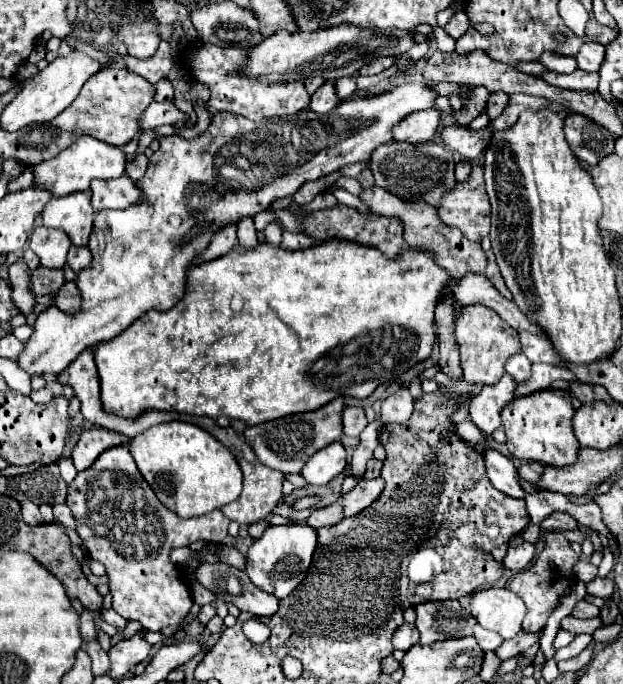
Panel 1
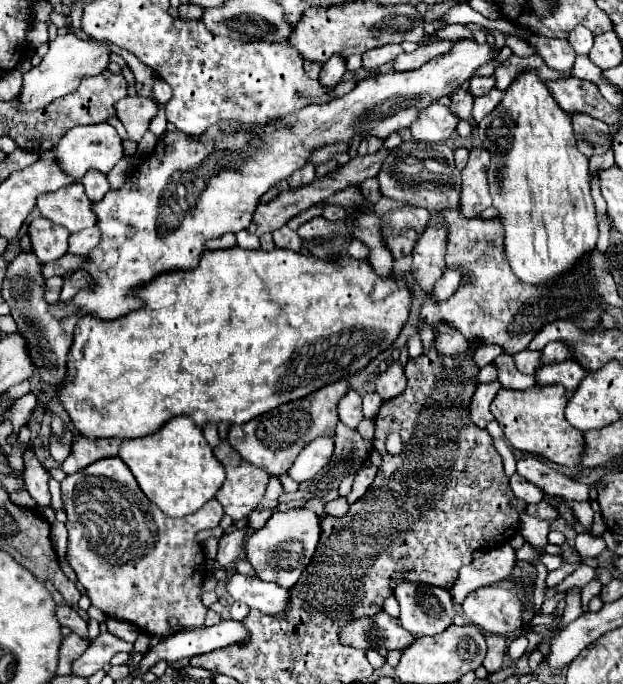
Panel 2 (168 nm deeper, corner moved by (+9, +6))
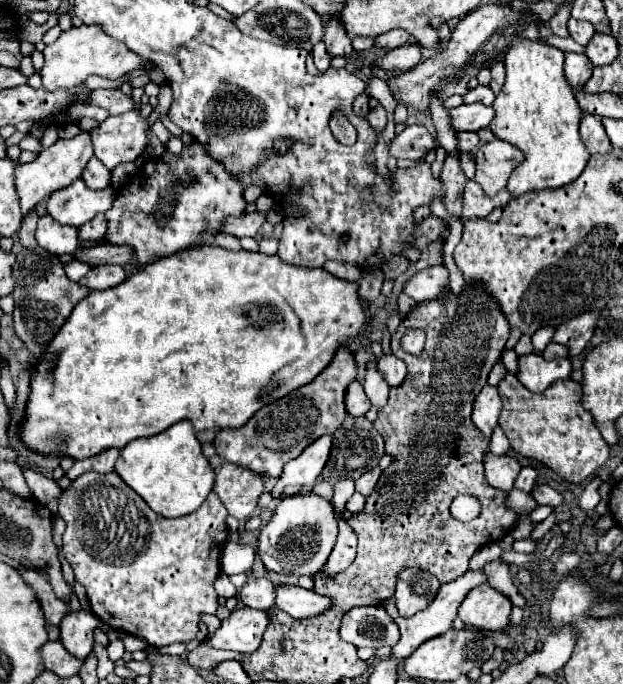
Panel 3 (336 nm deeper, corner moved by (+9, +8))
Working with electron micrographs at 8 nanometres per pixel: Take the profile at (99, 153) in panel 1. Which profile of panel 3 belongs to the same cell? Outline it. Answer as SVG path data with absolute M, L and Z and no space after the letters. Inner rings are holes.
M142 87L133 88L132 96L136 100L134 109L116 117L108 117L98 129L92 131L94 155L108 169L138 159L148 145L148 117L140 115L143 95Z

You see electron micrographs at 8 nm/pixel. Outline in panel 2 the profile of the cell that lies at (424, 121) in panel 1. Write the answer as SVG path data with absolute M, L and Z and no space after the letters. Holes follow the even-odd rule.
M430 103L430 107L426 107L426 111L422 111L422 115L418 115L418 119L410 125L410 133L416 141L440 143L454 133L458 121L460 119L454 117L448 107Z

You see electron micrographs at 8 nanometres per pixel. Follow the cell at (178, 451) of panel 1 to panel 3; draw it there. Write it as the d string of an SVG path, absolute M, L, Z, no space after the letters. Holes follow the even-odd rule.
M178 421L158 435L130 441L120 451L120 461L116 461L114 471L162 517L194 513L214 485L214 471L200 451L200 443L190 421Z

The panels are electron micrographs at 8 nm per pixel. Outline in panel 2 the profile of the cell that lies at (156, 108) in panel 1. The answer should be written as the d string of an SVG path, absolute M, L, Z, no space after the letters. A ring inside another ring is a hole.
M124 97L116 103L118 119L126 127L130 141L140 141L148 129L150 119L158 113L158 105L148 97Z

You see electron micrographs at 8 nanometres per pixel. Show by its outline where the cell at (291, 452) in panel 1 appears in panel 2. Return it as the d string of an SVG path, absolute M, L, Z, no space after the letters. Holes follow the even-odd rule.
M342 379L342 381L336 381L332 385L326 385L318 391L314 391L306 399L298 399L298 401L286 403L286 405L280 405L244 425L232 425L230 433L228 433L228 443L246 461L264 469L268 475L282 475L292 467L294 459L304 449L304 445L308 445L316 437L334 435L334 427L338 423L336 405L338 405L340 397L346 395L346 391L348 391L348 381Z

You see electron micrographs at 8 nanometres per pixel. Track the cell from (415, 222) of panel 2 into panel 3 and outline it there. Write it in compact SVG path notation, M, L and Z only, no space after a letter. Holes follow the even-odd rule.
M430 215L428 219L424 219L422 223L416 225L416 247L424 249L428 247L432 241L440 239L442 235L450 233L450 227L446 221L442 221L436 215Z

